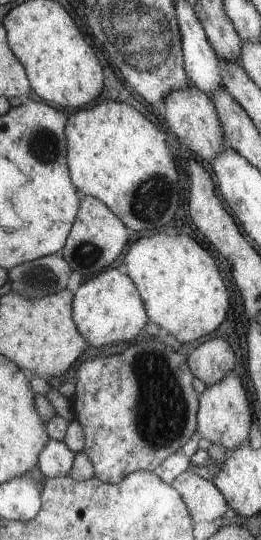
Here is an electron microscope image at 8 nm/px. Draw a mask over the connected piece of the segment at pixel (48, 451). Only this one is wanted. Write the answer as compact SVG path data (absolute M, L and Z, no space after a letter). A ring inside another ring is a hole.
M50 438L39 454L37 465L43 477L67 478L71 474L74 458L75 453L64 442Z

